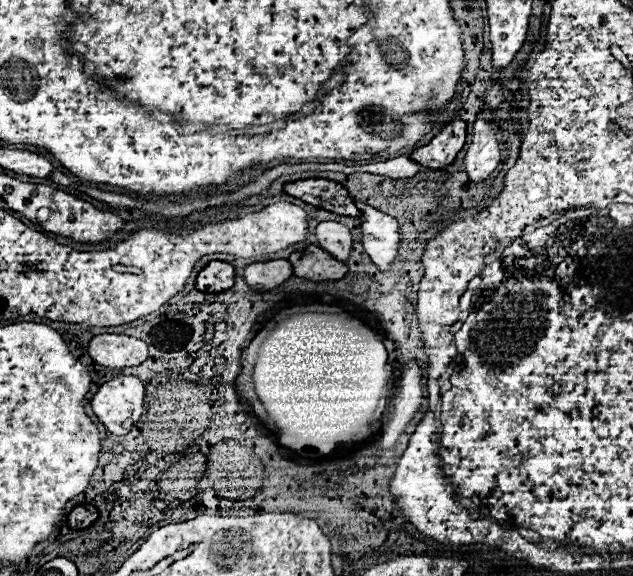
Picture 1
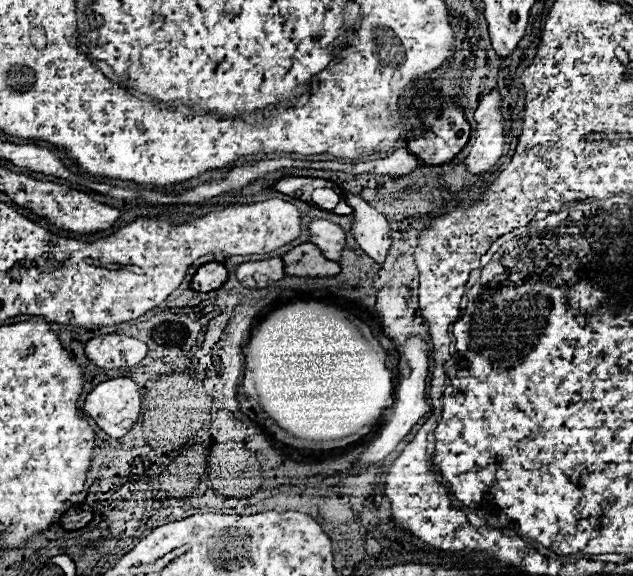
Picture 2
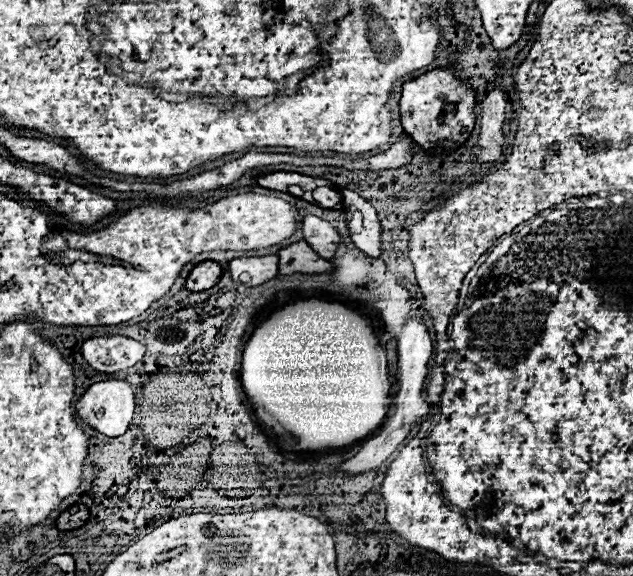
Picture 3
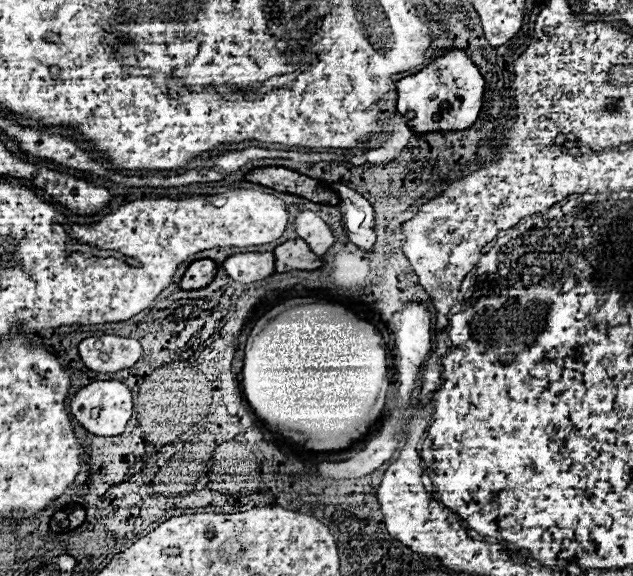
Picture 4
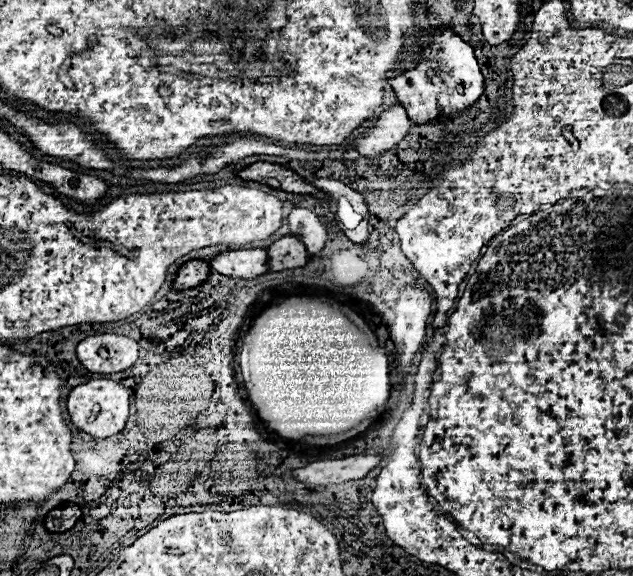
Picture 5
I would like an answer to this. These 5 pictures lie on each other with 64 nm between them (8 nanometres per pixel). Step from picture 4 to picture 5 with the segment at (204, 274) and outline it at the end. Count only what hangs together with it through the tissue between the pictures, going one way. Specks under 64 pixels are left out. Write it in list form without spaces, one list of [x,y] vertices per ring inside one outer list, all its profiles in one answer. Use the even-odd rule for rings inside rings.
[[[190,260],[178,270],[176,280],[174,280],[174,288],[176,290],[196,288],[208,280],[210,272],[212,272],[212,268],[206,260]]]

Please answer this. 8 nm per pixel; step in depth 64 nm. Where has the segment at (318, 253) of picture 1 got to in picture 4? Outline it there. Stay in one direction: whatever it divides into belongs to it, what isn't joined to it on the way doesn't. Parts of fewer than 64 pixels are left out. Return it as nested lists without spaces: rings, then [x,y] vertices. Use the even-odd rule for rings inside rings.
[[[288,240],[274,250],[276,256],[276,272],[290,272],[290,270],[316,270],[322,266],[320,256],[316,256],[308,244],[298,240]]]

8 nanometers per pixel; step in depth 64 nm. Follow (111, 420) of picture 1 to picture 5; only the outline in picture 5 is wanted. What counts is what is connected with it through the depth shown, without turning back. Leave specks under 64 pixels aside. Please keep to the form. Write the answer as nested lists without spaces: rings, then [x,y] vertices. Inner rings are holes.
[[[92,380],[92,382],[80,384],[72,390],[66,406],[68,406],[72,422],[80,430],[84,430],[86,434],[90,434],[94,438],[108,438],[112,434],[118,434],[124,428],[124,424],[130,416],[130,394],[120,382]]]

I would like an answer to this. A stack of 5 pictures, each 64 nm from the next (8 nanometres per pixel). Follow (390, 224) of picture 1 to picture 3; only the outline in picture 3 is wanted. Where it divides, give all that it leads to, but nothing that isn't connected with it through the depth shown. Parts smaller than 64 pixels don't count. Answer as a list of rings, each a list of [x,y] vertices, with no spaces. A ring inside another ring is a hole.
[[[340,190],[340,192],[342,192],[342,198],[346,200],[346,204],[358,208],[362,214],[362,230],[358,234],[350,234],[352,242],[368,256],[378,258],[382,254],[382,228],[380,228],[376,210],[356,192],[350,192],[350,190]]]

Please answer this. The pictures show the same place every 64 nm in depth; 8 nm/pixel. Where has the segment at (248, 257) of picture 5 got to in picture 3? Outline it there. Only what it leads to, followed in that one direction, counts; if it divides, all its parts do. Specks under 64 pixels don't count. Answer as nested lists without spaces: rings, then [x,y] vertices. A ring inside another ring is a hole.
[[[262,256],[262,258],[236,258],[228,264],[230,274],[236,282],[246,286],[260,286],[278,276],[278,256]]]

